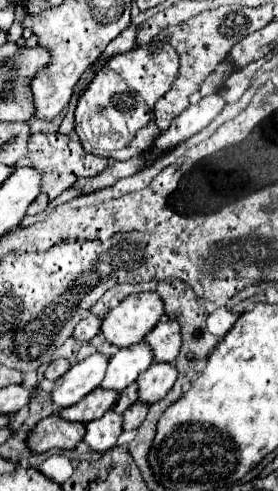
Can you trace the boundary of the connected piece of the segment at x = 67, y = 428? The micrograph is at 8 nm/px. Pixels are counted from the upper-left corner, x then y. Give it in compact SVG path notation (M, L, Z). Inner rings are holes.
M48 416L32 428L32 432L26 438L26 444L36 454L52 448L70 450L82 440L84 434L86 434L86 428L82 422L68 422L68 420L62 420L60 416Z

